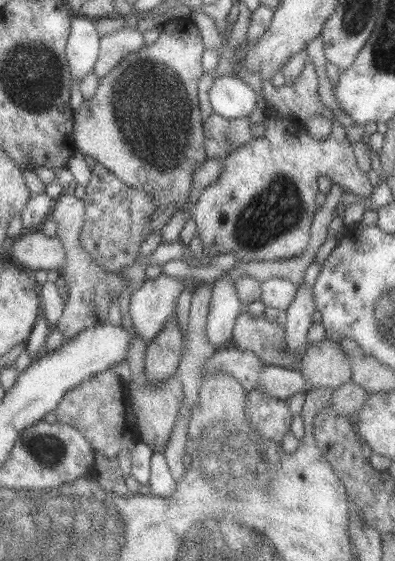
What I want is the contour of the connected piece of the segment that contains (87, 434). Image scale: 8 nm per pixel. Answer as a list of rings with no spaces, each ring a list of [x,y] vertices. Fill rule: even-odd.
[[[107,368],[67,390],[53,413],[59,423],[69,425],[80,433],[94,454],[99,452],[105,458],[116,459],[119,452],[129,453],[135,443],[141,442],[126,398],[126,386],[118,380],[112,368]]]

